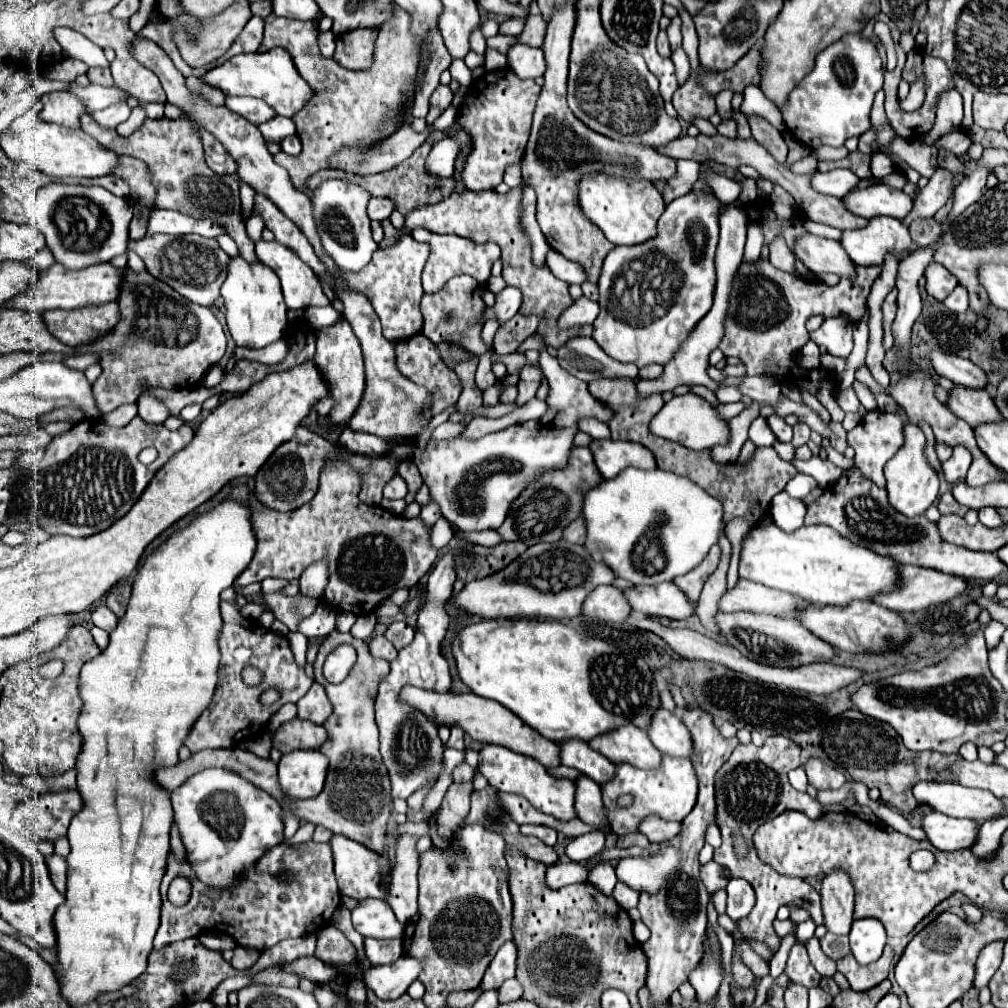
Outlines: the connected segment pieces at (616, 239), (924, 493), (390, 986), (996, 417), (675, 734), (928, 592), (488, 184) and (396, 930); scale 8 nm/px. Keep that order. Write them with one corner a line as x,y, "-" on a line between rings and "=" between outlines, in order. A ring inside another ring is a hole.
599,173
581,179
579,205
613,245
639,245
653,239
657,235
657,221
665,211
663,197
651,181
625,181
=
907,421
905,443
895,453
895,457
891,457
885,465
889,505
905,517
923,515
935,503
935,499
939,495
939,477
937,477
937,471
927,463
927,459
923,455
923,447
925,447
925,433
917,425
=
399,957
395,963
373,967
373,993
383,1001
399,999
417,979
419,971
421,963
411,957
=
953,387
949,397
949,407
959,415
963,421
967,421
973,429
985,423
997,423
1001,421
1001,413
995,407
991,395
987,391
971,391
967,387
=
659,709
655,719
651,719
651,727
647,729
653,745
671,757
691,757
693,755
693,739
683,721
669,713
667,709
=
901,565
901,585
897,591
887,593
877,597
875,601
891,611
903,613
903,611
921,611
927,609
929,605
937,605
937,603
947,603
951,599
955,599
957,595
961,595
967,589
967,579
957,577
957,575
949,575
937,569
927,569
927,567
917,567
917,565
=
509,67
485,71
467,87
467,101
461,103
457,121
471,137
471,153
465,159
461,173
461,179
469,191
495,189
503,181
505,167
523,157
539,93
541,87
535,81
519,79
=
365,899
351,911
353,927
363,937
375,939
393,939
401,937
405,925
397,921
391,907
381,899

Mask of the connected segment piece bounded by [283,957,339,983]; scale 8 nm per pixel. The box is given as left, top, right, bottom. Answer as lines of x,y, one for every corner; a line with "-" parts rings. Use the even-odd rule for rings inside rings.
301,957
301,959
293,961
293,963
285,963
283,969
293,971
293,973
301,973
301,975
305,975
307,979
311,979
315,983
317,981
327,983
327,981
335,979
335,975
339,975
335,965
327,965
327,963
319,961
317,957

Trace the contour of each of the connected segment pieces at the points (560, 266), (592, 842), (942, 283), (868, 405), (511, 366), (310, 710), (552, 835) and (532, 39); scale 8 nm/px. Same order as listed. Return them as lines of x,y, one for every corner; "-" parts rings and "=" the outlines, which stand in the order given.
549,251
547,253
547,267
551,269
551,273
555,273
557,277
561,277
569,285
585,281
583,269
577,267
577,263
571,263
571,261
563,259
557,251
=
591,831
591,833
585,833
585,835
571,839
571,843
565,849
565,855
571,861
583,863
583,861
589,861
591,857
599,855
603,851
603,847
605,847
605,833
603,831
=
929,263
925,269
925,291
937,299
943,301
955,287
957,287
957,279
939,263
=
857,379
853,381
853,389
855,389
855,393
857,393
861,405
863,405
867,411
873,411
873,409
875,409
875,399
873,399
871,391
869,391
861,381
857,381
=
493,352
491,361
492,363
495,361
501,361
504,363
509,374
514,374
515,371
519,373
525,365
529,365
524,353
511,353
499,356
=
313,683
311,689
307,691
307,695
297,701
297,711
299,711
297,715
301,719
323,725
327,721
327,717
331,715
333,707
325,695
325,689
319,683
=
521,825
521,833
533,835
551,847
557,843
557,831
551,827
545,827
545,825
=
529,15
525,29
519,35
519,43
531,45
531,47
541,47
543,39
545,39
545,29
547,29
547,23
541,15

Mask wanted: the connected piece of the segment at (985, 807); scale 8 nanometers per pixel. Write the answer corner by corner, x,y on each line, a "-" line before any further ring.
927,783
915,785
913,795
933,807
939,813
951,817
965,817
973,821
985,821
1005,811
1005,805
983,789
967,789
959,783

